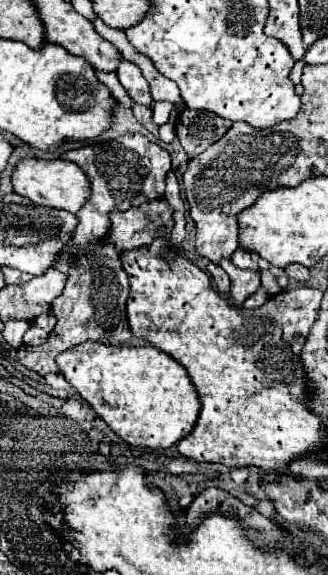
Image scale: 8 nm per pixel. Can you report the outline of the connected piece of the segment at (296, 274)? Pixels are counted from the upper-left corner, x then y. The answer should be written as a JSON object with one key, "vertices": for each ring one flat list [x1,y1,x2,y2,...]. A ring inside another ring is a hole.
{"vertices":[[288,265,284,271,286,271,288,279,298,281,298,283,306,283,310,279,310,269,304,265]]}

